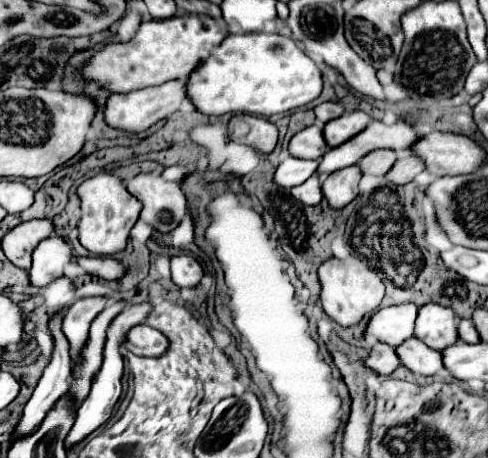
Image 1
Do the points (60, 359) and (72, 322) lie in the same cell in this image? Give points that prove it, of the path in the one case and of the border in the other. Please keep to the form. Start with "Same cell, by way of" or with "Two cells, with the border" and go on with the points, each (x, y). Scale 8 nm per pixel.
Two cells, with the border (64, 312), (61, 331), (69, 342), (69, 357), (73, 367)

